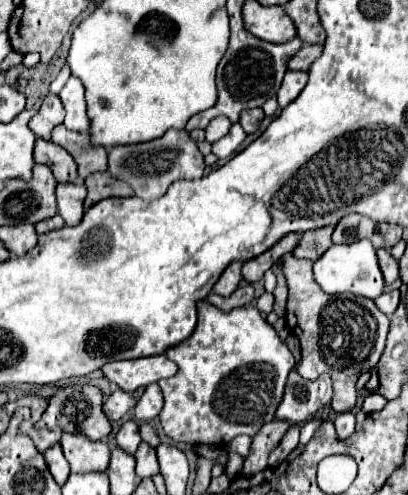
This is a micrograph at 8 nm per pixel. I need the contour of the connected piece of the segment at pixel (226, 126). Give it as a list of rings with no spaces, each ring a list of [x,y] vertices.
[[[226,116],[214,118],[214,120],[206,126],[206,140],[208,140],[210,144],[216,142],[216,140],[220,140],[220,138],[230,130],[230,126],[232,126],[232,122],[226,120]]]

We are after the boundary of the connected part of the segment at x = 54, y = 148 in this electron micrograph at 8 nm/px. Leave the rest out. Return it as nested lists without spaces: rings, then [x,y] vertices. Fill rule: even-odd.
[[[42,138],[36,140],[34,160],[38,164],[48,164],[58,182],[76,182],[78,180],[78,168],[70,152],[66,152],[66,148],[50,140],[42,140]]]

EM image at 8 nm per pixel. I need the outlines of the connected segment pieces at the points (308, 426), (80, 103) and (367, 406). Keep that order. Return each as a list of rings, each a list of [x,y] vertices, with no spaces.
[[[314,418],[314,420],[308,420],[304,426],[302,426],[302,432],[300,432],[300,444],[308,444],[308,440],[314,436],[314,432],[324,424],[324,418]]]
[[[70,76],[66,86],[60,90],[60,100],[66,108],[66,128],[76,132],[90,132],[90,118],[86,114],[86,100],[84,100],[84,86],[78,78]]]
[[[371,393],[365,398],[362,405],[362,410],[366,414],[370,414],[375,411],[380,411],[385,407],[387,402],[388,400],[385,400],[382,395],[378,393]]]

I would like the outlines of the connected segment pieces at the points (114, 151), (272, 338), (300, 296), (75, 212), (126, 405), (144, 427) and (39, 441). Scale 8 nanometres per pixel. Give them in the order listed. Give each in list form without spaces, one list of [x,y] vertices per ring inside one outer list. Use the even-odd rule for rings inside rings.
[[[168,130],[162,138],[140,142],[140,144],[122,144],[114,146],[108,152],[108,172],[128,182],[134,188],[134,194],[142,200],[154,200],[166,194],[168,186],[176,180],[196,180],[204,176],[204,156],[200,154],[196,142],[188,136],[186,130]]]
[[[208,300],[198,302],[198,324],[192,336],[166,350],[166,356],[178,364],[178,374],[158,382],[164,394],[164,408],[160,412],[164,432],[176,442],[210,444],[218,448],[228,446],[230,440],[240,434],[256,436],[266,422],[274,420],[276,408],[284,396],[286,378],[296,364],[286,342],[256,306],[248,304],[232,312],[222,312]]]
[[[286,254],[284,274],[288,280],[285,320],[302,344],[302,362],[298,366],[298,374],[306,380],[314,380],[320,374],[330,374],[334,384],[334,412],[350,412],[356,404],[358,376],[366,370],[372,370],[382,356],[388,332],[388,316],[380,312],[370,298],[360,298],[354,294],[324,294],[314,280],[310,260],[298,260],[292,254]]]
[[[58,184],[56,186],[58,214],[64,218],[64,222],[68,226],[74,226],[82,220],[84,198],[86,198],[86,186],[84,184]]]
[[[116,390],[104,400],[104,414],[114,422],[114,420],[120,420],[134,406],[136,406],[136,398],[130,392]]]
[[[142,422],[142,424],[140,424],[140,436],[142,436],[142,440],[144,440],[144,442],[148,442],[148,444],[150,444],[150,446],[154,446],[154,448],[160,444],[158,434],[154,432],[154,428],[152,428],[148,422]]]
[[[34,430],[32,432],[32,438],[34,438],[34,444],[36,444],[36,448],[40,450],[40,452],[46,452],[52,444],[56,444],[58,440],[60,440],[60,434],[56,434],[56,432],[38,432],[38,430]]]

